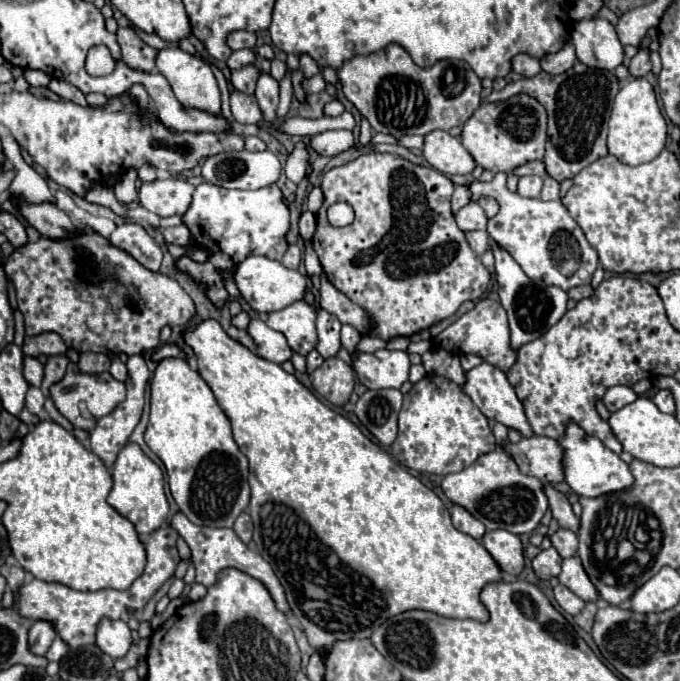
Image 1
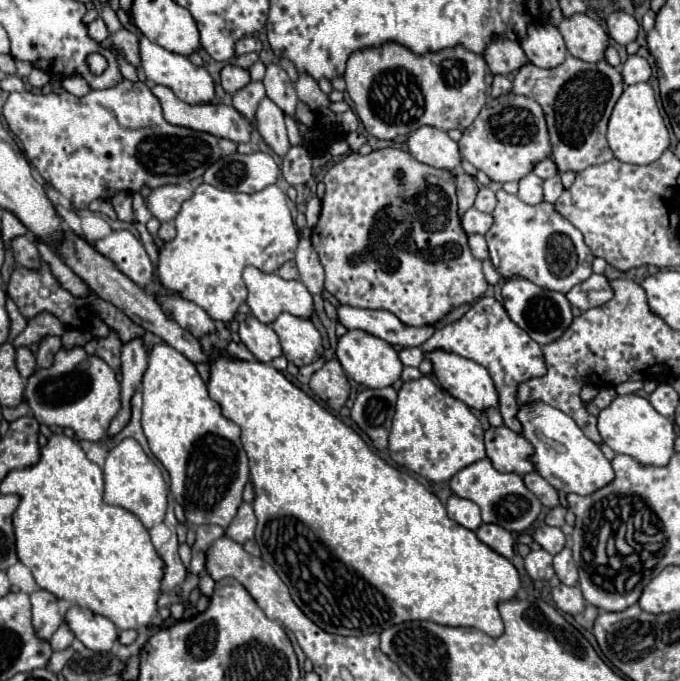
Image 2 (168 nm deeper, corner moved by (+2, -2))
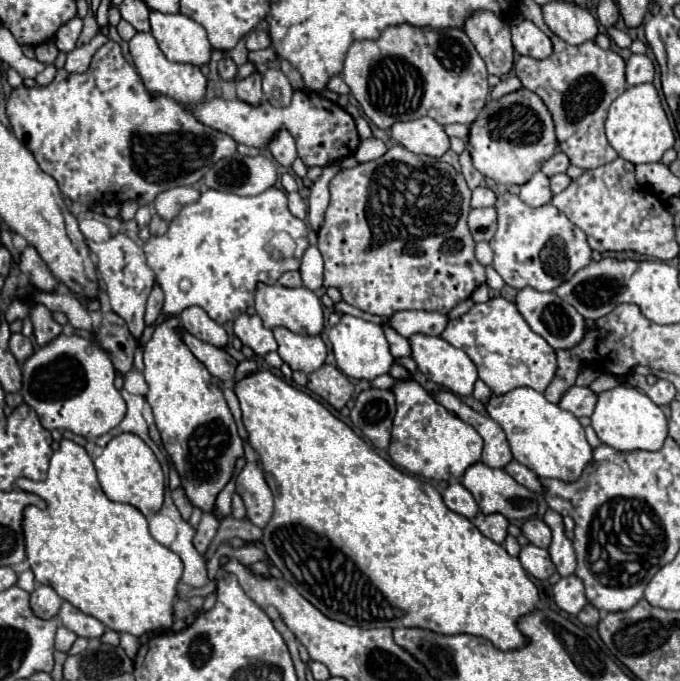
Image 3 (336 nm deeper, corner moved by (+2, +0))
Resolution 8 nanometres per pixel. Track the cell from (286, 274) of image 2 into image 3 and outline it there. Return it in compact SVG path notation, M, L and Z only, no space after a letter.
M286 272L280 276L278 280L280 286L286 286L286 288L298 288L302 286L302 278L300 278L300 272Z

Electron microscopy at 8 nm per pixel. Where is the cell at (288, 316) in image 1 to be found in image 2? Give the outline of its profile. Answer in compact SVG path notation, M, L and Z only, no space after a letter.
M284 312L274 320L272 328L282 342L284 356L296 366L312 364L318 354L322 356L322 336L308 318Z

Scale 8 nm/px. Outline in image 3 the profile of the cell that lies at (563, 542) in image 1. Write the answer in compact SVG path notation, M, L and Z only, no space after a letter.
M530 518L530 520L526 520L520 530L530 540L530 544L534 544L538 548L548 548L550 546L552 534L550 534L550 528L544 524L542 518Z

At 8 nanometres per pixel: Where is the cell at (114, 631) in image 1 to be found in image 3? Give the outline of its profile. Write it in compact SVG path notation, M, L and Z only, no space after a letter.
M62 602L58 618L60 618L62 626L66 626L68 630L76 632L82 638L100 638L106 630L100 620L76 610L70 602Z

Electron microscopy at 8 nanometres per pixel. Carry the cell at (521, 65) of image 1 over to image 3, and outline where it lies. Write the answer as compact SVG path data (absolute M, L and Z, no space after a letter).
M474 12L464 22L464 32L488 66L488 74L506 76L514 64L508 24L494 12Z

